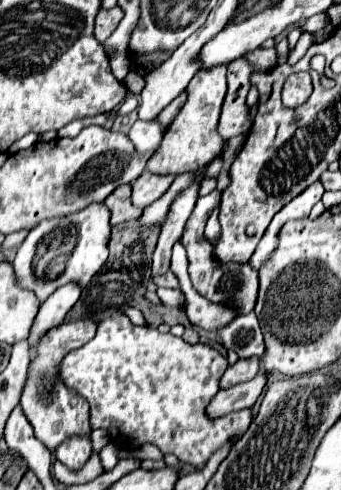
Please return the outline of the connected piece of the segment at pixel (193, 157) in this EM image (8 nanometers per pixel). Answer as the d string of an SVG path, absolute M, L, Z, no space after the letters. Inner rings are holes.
M219 65L213 67L213 71L209 73L207 71L195 73L195 77L191 79L187 87L187 101L177 113L177 117L173 119L173 123L169 125L169 129L165 131L161 147L147 163L147 171L161 173L161 175L167 175L167 173L179 175L179 173L193 171L195 167L201 167L203 163L209 163L219 153L219 149L223 147L223 141L217 133L217 123L219 123L221 105L227 91L226 72L226 66Z

